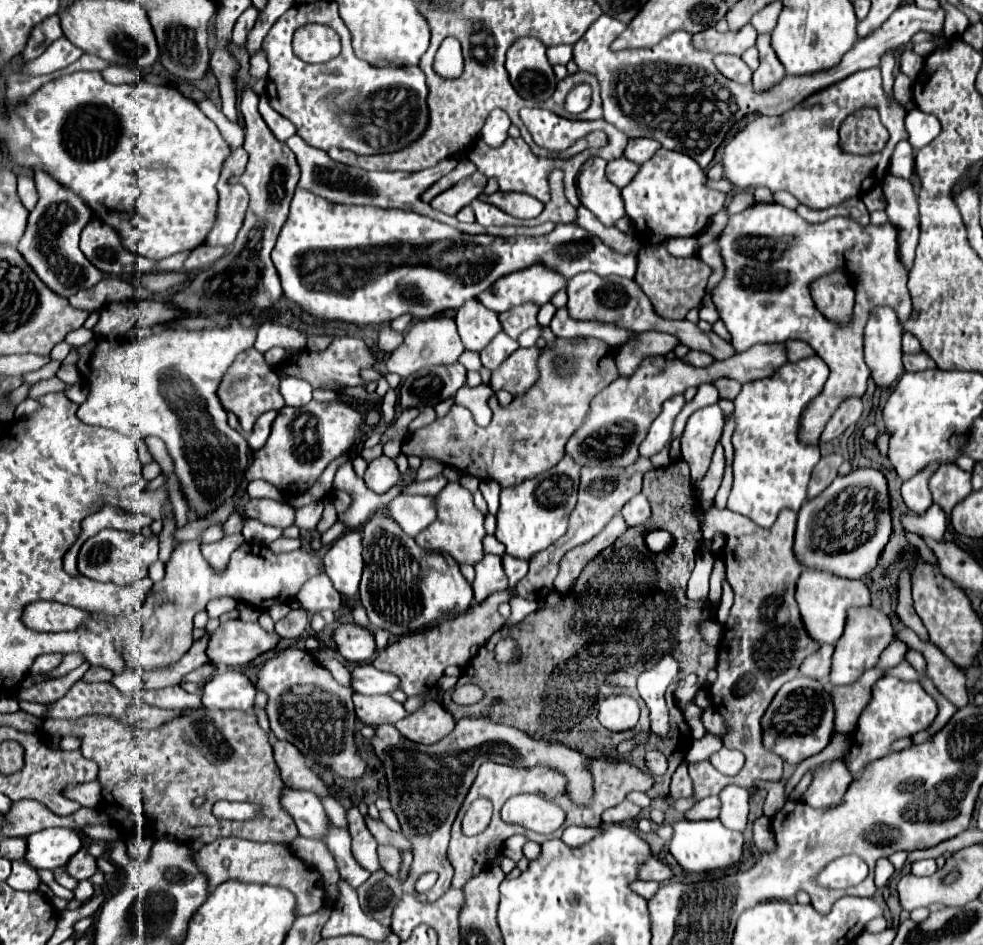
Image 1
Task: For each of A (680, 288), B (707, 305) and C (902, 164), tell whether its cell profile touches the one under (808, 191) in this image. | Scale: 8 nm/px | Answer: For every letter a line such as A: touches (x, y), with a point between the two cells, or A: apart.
A: apart
B: apart
C: touches (893, 152)

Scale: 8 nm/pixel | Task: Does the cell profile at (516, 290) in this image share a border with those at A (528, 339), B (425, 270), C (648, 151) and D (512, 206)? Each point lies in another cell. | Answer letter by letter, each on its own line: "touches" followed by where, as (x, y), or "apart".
A: apart
B: touches (524, 269)
C: apart
D: apart

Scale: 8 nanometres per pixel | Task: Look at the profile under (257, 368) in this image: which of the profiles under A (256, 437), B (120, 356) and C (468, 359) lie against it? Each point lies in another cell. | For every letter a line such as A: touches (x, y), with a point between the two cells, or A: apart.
A: touches (259, 416)
B: touches (222, 378)
C: apart

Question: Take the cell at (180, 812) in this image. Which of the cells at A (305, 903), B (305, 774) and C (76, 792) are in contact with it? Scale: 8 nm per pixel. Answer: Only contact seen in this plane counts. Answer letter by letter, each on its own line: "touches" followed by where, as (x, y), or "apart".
A: touches (247, 839)
B: touches (276, 763)
C: touches (101, 792)

